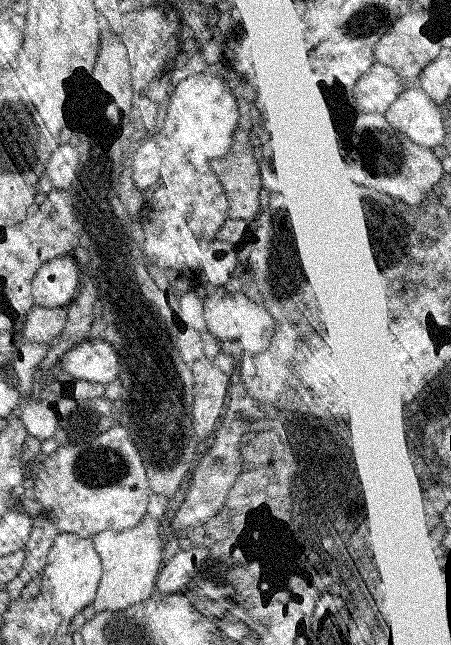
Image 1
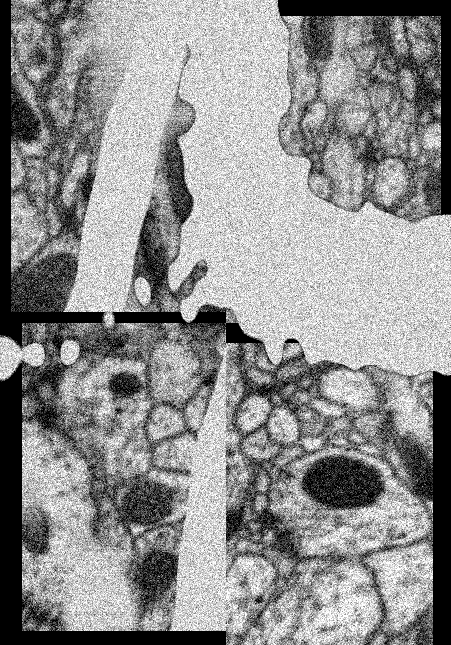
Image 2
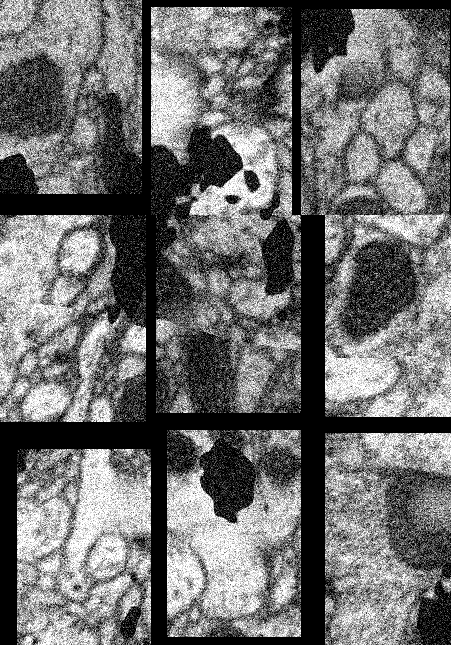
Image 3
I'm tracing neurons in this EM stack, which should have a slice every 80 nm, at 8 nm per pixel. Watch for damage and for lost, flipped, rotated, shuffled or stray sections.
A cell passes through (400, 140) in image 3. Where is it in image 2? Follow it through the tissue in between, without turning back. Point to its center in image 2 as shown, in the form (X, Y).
(176, 370)

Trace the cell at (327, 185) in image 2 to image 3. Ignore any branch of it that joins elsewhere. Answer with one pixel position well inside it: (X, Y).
(84, 136)

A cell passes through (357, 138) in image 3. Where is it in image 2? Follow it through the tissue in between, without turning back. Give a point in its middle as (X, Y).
(164, 421)

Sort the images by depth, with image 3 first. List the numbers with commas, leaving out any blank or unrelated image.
3, 1, 2

